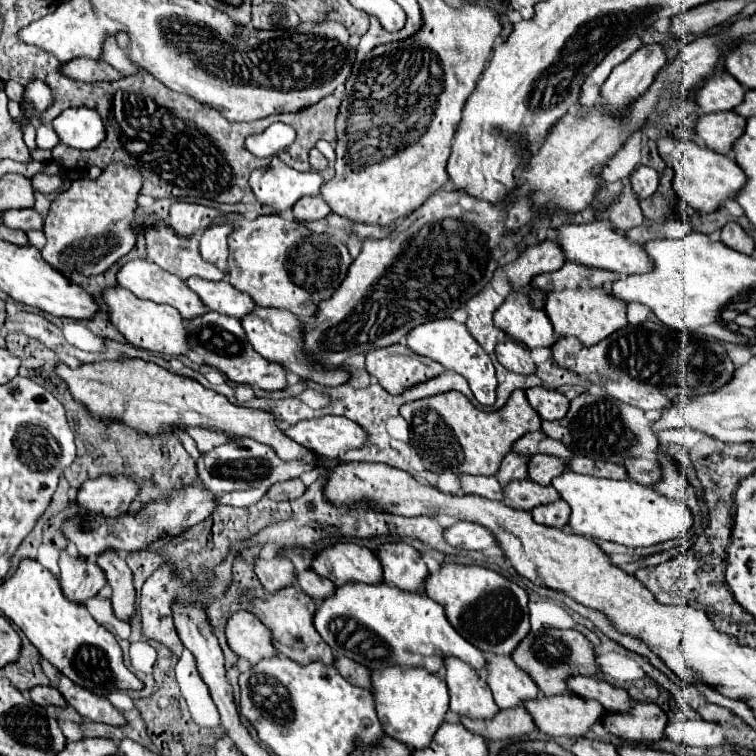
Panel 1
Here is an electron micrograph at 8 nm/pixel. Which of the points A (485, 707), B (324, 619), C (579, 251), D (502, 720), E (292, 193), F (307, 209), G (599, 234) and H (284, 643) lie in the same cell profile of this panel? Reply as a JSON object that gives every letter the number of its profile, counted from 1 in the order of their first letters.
{"A":1,"B":2,"C":3,"D":4,"E":5,"F":6,"G":3,"H":7}

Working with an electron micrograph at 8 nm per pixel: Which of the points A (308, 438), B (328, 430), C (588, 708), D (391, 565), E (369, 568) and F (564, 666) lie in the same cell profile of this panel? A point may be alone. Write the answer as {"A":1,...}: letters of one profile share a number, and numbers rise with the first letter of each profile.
{"A":1,"B":1,"C":2,"D":3,"E":4,"F":5}

